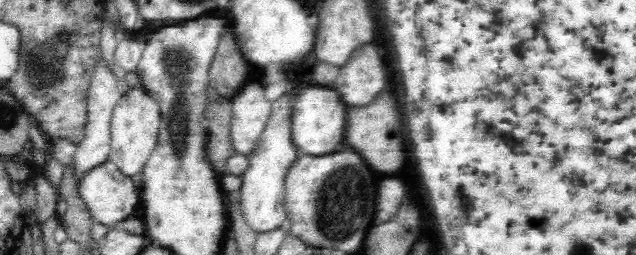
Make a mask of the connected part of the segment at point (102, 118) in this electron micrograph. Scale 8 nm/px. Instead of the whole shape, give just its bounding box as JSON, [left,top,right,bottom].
[72,60,121,180]

